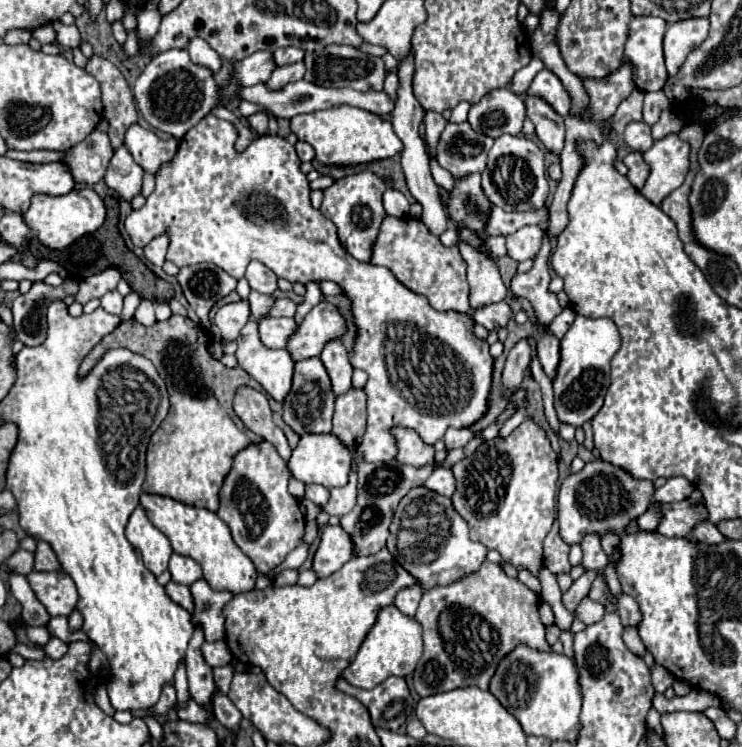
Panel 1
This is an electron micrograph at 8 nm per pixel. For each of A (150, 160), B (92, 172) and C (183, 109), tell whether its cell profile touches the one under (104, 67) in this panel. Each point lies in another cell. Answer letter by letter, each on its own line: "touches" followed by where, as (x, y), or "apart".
A: touches (127, 130)
B: touches (110, 141)
C: touches (135, 103)

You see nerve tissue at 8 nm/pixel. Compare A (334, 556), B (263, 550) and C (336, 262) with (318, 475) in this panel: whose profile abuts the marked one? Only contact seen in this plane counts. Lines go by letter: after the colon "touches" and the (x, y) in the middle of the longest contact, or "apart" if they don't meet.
A: apart
B: touches (288, 469)
C: touches (348, 474)

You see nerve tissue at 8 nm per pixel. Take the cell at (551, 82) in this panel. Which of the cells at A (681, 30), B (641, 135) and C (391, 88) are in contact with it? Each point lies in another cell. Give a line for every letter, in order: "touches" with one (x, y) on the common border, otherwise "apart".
A: apart
B: apart
C: apart

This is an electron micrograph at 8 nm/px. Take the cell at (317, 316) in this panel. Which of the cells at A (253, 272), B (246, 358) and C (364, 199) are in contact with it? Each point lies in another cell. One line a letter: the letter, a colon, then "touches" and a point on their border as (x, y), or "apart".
A: apart
B: touches (289, 355)
C: apart

